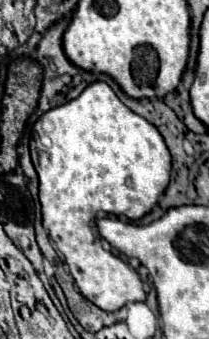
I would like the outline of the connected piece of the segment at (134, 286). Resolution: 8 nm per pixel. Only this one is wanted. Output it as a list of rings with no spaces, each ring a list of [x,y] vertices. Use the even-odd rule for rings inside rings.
[[[103,81],[91,83],[77,99],[49,109],[35,123],[33,131],[35,135],[29,149],[35,171],[39,175],[43,227],[55,241],[57,249],[63,253],[69,273],[73,275],[79,291],[103,311],[119,311],[127,303],[145,301],[145,291],[139,275],[123,259],[117,259],[111,251],[105,251],[99,245],[89,223],[95,219],[97,211],[121,211],[127,219],[141,219],[155,207],[157,199],[169,183],[171,173],[171,157],[161,133],[147,119],[127,109],[113,93],[113,89]]]

